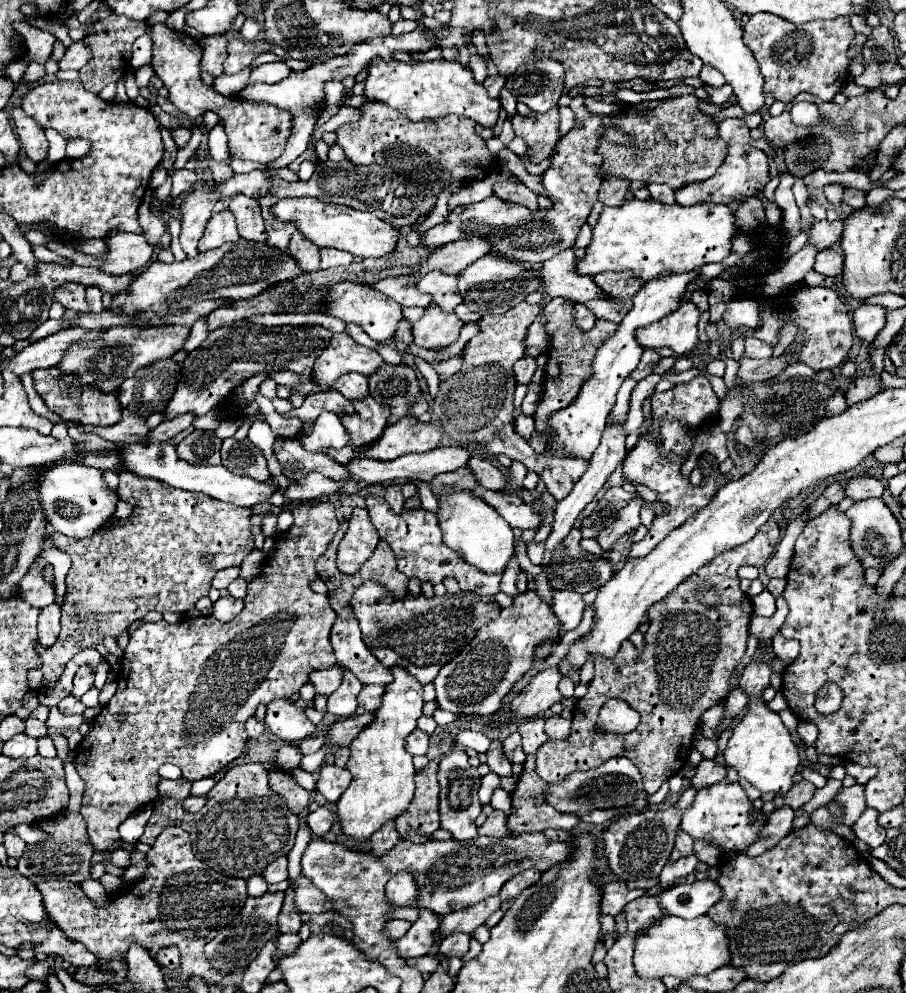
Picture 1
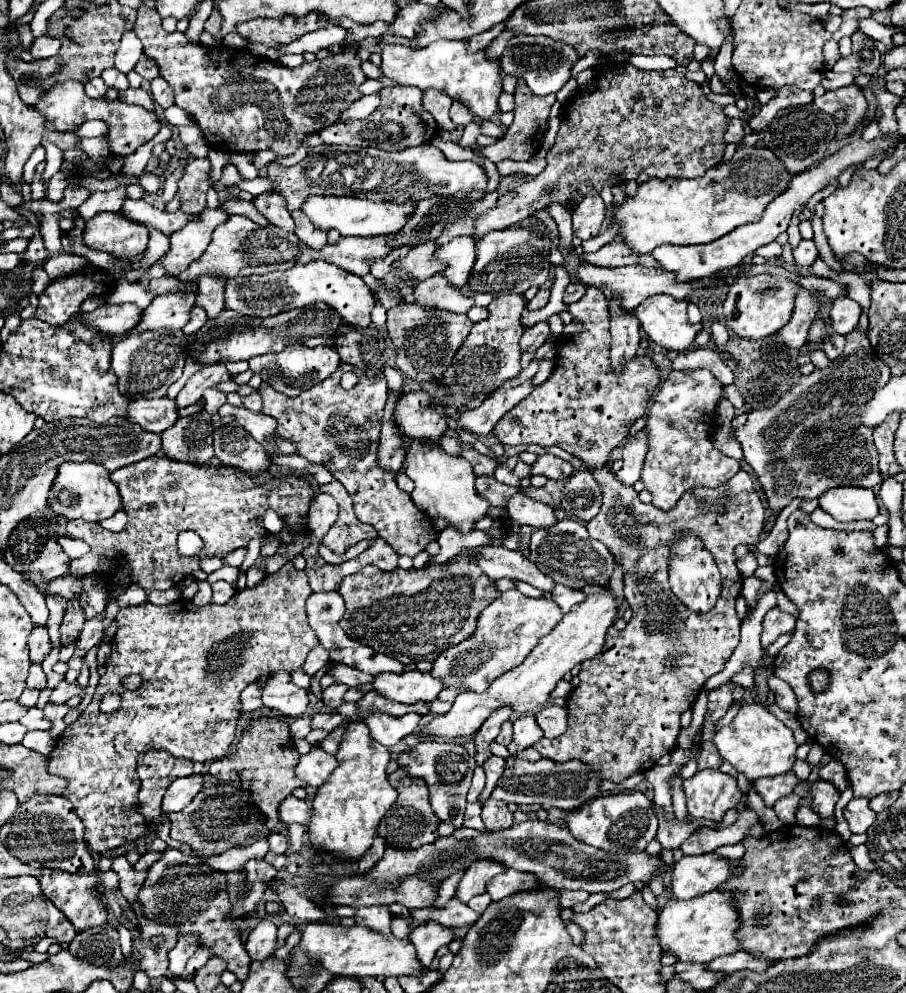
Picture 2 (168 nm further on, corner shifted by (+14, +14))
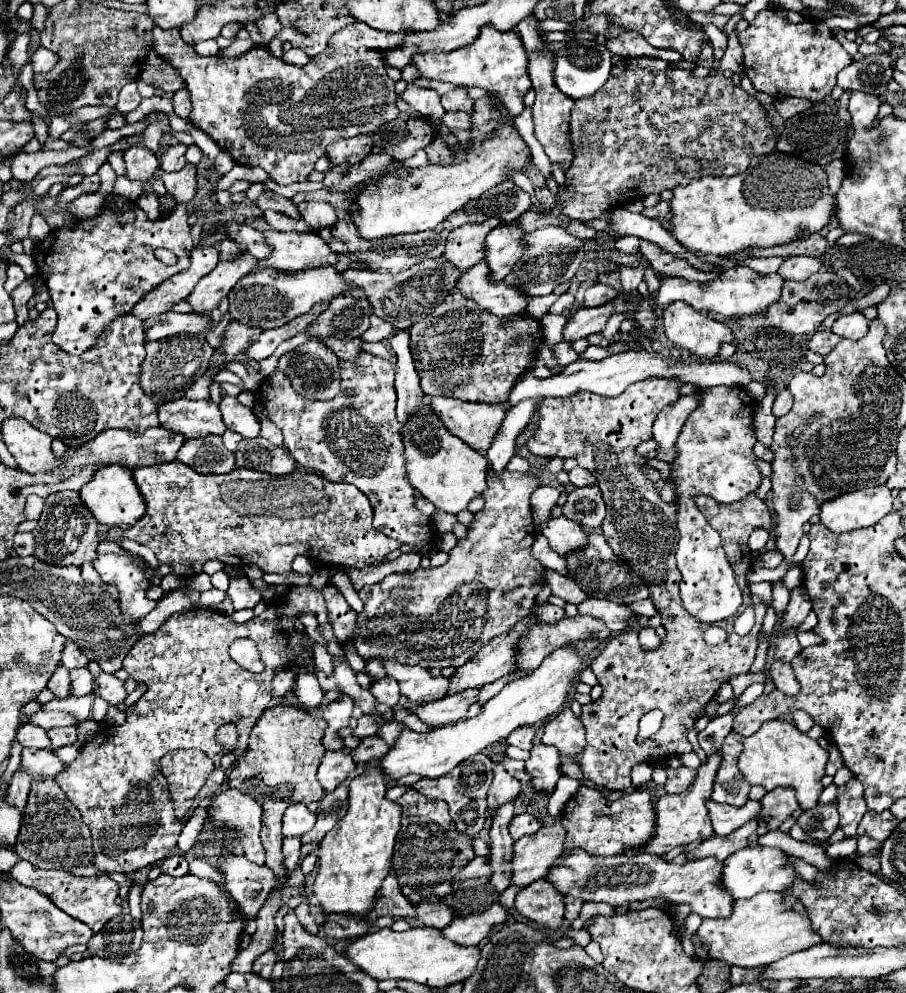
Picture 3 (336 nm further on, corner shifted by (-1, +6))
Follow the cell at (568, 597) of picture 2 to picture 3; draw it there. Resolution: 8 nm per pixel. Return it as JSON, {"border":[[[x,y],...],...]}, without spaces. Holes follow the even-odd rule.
{"border":[[[586,598],[584,602],[578,604],[578,612],[602,620],[614,634],[622,632],[626,628],[628,616],[634,614],[628,606],[622,606],[610,600],[600,600],[600,598]]]}

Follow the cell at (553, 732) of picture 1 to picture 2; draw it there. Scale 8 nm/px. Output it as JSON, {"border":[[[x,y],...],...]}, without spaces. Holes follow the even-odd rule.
{"border":[[[549,704],[549,706],[543,706],[535,714],[535,720],[541,726],[541,730],[545,732],[545,738],[557,738],[567,730],[567,716],[569,716],[567,708]]]}

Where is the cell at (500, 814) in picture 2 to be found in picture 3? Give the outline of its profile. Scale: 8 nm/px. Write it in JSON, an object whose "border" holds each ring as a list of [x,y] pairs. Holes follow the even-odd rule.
{"border":[[[524,812],[524,814],[518,814],[512,818],[512,822],[508,824],[508,830],[510,830],[510,836],[516,840],[516,838],[522,838],[524,834],[534,834],[536,830],[540,828],[540,822],[536,820],[536,816]]]}

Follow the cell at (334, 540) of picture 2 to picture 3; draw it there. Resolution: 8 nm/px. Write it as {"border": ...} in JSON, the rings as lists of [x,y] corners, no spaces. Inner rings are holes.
{"border":[[[172,462],[140,468],[134,472],[134,480],[144,496],[146,514],[128,530],[108,530],[102,540],[118,544],[122,538],[136,540],[152,548],[158,562],[168,564],[182,580],[200,574],[210,558],[218,558],[226,566],[240,568],[244,564],[256,564],[262,572],[286,574],[292,570],[296,554],[304,554],[318,564],[362,568],[400,548],[400,542],[372,528],[372,506],[356,486],[328,482],[328,510],[324,510],[324,494],[312,482],[304,482],[304,470],[286,476],[246,468],[234,468],[230,474],[198,474],[182,462]],[[282,490],[296,490],[296,500],[302,500],[300,512],[310,516],[282,518],[278,514],[244,514],[276,512],[288,506],[288,502],[282,502],[288,500]]]}

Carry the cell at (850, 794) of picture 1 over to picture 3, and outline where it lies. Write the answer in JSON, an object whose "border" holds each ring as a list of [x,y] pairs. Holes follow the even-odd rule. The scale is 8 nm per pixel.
{"border":[[[818,804],[810,810],[804,810],[804,814],[798,818],[798,826],[814,840],[822,842],[830,838],[838,828],[838,806],[832,804]]]}

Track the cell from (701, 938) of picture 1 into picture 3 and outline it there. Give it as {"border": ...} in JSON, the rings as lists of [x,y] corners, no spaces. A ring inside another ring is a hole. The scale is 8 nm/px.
{"border":[[[760,892],[748,900],[736,900],[732,916],[704,918],[700,928],[692,934],[692,942],[706,946],[708,958],[726,962],[728,966],[758,968],[776,962],[796,950],[806,950],[820,944],[820,936],[812,932],[808,916],[800,906],[794,908],[794,898],[782,898],[780,892]]]}

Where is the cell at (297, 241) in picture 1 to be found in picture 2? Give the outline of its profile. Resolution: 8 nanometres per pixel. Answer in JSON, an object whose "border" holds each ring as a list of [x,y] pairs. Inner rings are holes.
{"border":[[[263,192],[259,196],[253,198],[253,204],[257,206],[257,210],[275,226],[287,230],[287,232],[293,232],[295,230],[295,224],[293,224],[293,218],[287,210],[287,204],[285,204],[285,198],[277,192]]]}

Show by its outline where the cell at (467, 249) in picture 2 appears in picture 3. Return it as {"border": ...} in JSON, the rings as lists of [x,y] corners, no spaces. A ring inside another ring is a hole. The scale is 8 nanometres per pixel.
{"border":[[[498,226],[486,236],[484,262],[488,264],[490,282],[500,282],[512,270],[522,254],[522,236],[524,232],[508,226]]]}

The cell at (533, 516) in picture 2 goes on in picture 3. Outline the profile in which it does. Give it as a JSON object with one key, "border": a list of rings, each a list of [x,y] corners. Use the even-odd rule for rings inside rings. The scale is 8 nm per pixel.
{"border":[[[566,516],[550,518],[546,524],[538,524],[542,534],[550,540],[550,546],[560,556],[568,554],[568,550],[576,550],[586,542],[586,532],[578,522],[568,520]]]}

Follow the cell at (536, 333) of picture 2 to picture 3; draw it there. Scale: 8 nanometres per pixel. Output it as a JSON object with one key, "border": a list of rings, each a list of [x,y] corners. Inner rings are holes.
{"border":[[[612,300],[604,306],[598,306],[598,308],[578,308],[570,320],[566,322],[564,330],[562,330],[562,338],[564,342],[576,342],[580,338],[586,338],[588,334],[594,334],[594,332],[600,332],[604,326],[606,326],[606,320],[616,314],[616,312],[626,312],[626,304],[624,300]]]}

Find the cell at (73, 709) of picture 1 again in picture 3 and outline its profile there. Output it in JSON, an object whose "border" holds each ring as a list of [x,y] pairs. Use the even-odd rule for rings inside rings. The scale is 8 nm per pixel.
{"border":[[[100,672],[98,674],[98,688],[94,690],[94,696],[104,698],[108,704],[122,704],[128,694],[124,690],[124,682],[114,678],[112,674]]]}

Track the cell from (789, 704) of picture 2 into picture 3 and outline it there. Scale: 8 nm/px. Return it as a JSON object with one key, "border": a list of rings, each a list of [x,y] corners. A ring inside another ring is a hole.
{"border":[[[774,660],[772,668],[770,668],[770,676],[772,676],[776,688],[780,692],[784,692],[786,696],[796,696],[800,692],[800,684],[798,684],[798,680],[796,680],[790,664]]]}

